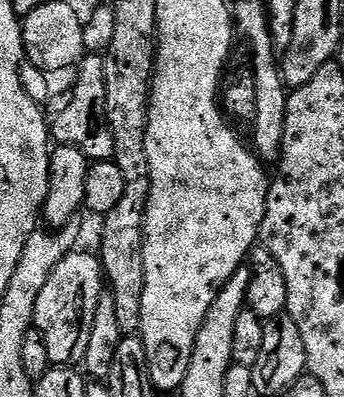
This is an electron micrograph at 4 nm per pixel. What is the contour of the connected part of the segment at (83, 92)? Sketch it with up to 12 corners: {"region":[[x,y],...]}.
{"region":[[91,54],[67,105],[50,121],[50,139],[88,161],[111,160],[105,130],[107,74]]}

